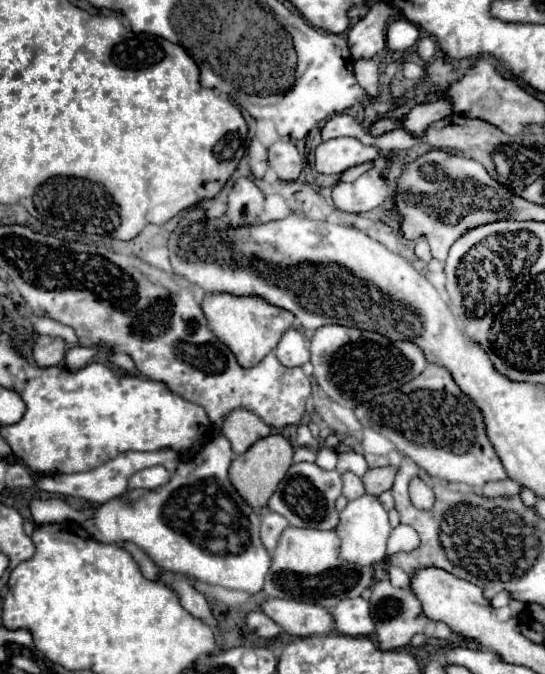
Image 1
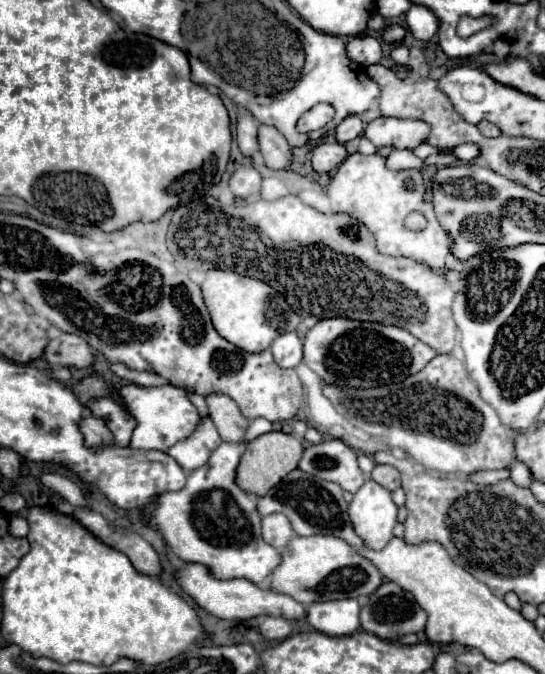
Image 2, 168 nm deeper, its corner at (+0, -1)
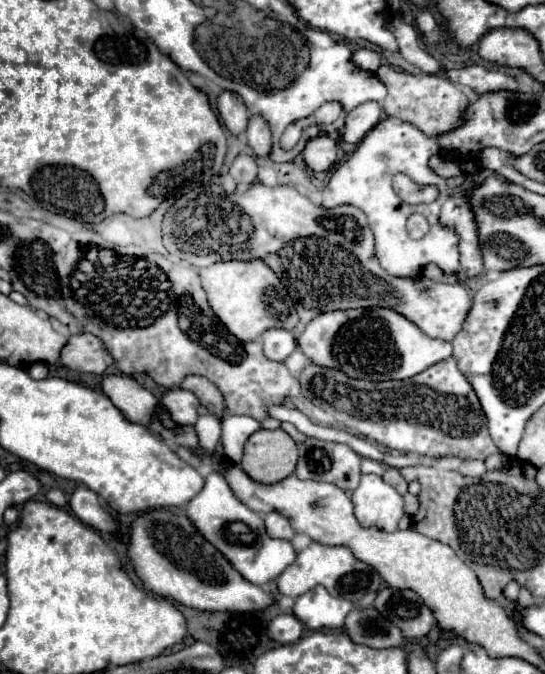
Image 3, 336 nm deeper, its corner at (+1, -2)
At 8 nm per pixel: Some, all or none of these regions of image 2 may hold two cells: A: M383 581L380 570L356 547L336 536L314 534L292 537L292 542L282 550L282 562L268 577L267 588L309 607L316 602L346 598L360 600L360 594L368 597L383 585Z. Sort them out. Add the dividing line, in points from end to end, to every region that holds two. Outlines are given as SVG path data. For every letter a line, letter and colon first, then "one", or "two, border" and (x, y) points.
A: one

